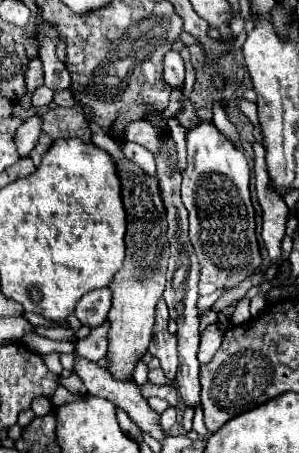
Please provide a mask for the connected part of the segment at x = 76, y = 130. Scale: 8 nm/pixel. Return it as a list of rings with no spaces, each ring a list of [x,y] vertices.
[[[79,106],[73,108],[53,108],[43,114],[43,134],[29,154],[35,166],[39,166],[41,156],[51,148],[51,144],[59,138],[71,138],[77,136],[83,142],[91,144],[91,130],[87,120],[83,118],[83,110]]]

